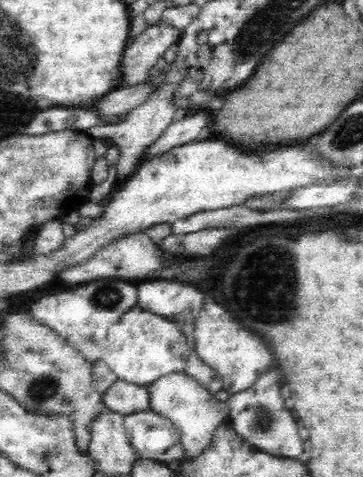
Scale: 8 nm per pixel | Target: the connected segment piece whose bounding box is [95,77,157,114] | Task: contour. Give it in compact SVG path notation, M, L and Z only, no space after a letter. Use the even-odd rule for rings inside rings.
M150 77L143 81L115 91L103 103L98 104L95 111L104 114L122 114L144 104L157 90L157 79Z

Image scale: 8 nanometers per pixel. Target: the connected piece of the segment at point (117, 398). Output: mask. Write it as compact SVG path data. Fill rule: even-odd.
M116 379L104 392L105 406L122 413L148 410L152 404L152 393L148 385L134 384L124 379Z

